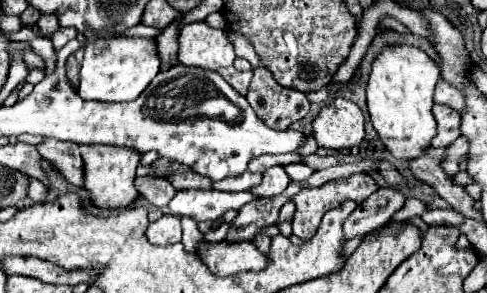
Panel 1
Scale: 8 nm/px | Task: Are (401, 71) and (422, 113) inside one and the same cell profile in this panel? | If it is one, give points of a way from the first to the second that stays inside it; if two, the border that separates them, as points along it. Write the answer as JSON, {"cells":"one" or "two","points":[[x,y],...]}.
{"cells":"one","points":[[422,112]]}

